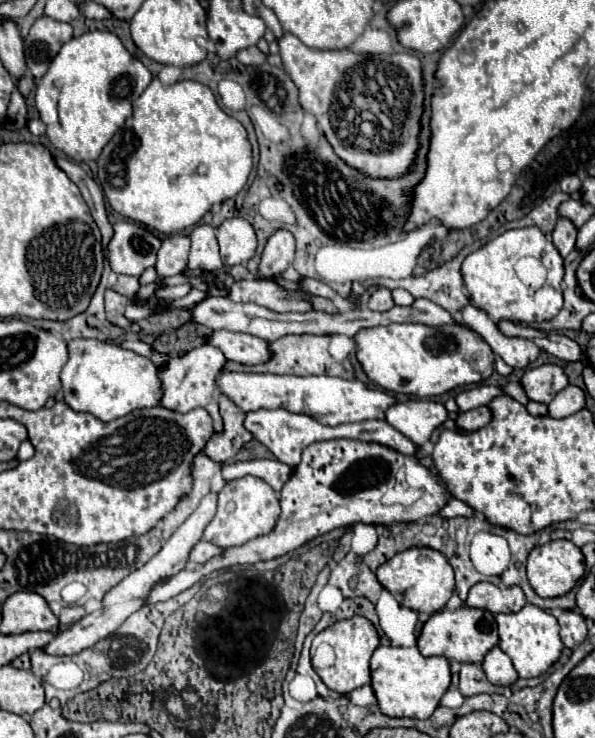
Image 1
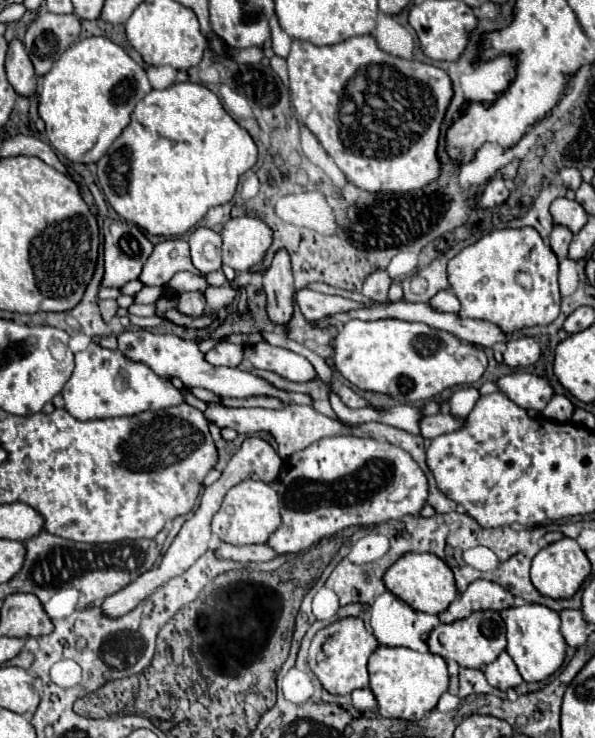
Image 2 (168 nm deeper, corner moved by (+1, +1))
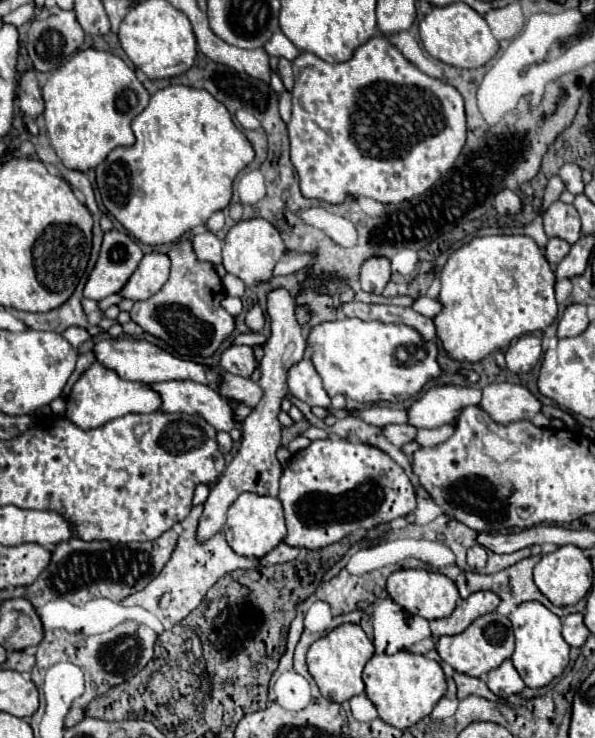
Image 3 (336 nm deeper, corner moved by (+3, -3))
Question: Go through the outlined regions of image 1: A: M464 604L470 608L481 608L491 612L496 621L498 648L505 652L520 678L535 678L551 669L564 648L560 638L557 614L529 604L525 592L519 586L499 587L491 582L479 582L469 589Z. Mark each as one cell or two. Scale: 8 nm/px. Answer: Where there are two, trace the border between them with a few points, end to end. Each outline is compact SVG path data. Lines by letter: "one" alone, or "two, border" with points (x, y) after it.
A: two, border (527, 602), (517, 611), (499, 612), (493, 616)

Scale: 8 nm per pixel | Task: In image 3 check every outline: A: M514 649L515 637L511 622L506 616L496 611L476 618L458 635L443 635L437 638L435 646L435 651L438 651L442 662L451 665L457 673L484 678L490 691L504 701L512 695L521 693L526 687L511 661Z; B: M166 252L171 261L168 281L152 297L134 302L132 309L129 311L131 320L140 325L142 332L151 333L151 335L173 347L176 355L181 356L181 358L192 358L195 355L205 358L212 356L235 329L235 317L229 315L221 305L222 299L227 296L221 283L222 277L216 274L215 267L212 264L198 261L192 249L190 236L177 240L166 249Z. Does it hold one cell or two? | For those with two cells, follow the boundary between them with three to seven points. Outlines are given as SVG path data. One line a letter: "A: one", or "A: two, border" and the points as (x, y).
A: two, border (510, 658), (506, 658), (483, 677)
B: one

